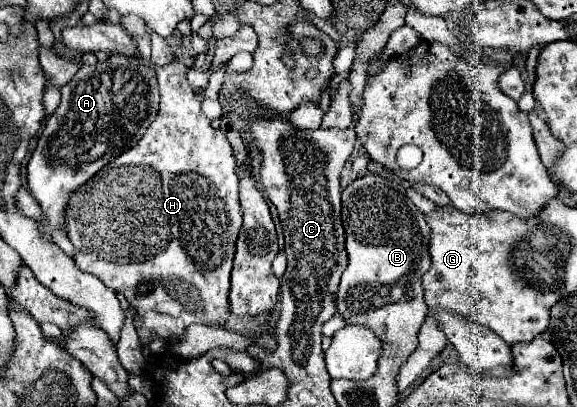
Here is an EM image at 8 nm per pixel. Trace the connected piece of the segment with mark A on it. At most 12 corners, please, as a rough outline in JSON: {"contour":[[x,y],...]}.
{"contour":[[109,53],[61,87],[27,189],[65,227],[69,195],[145,135],[157,73]]}

